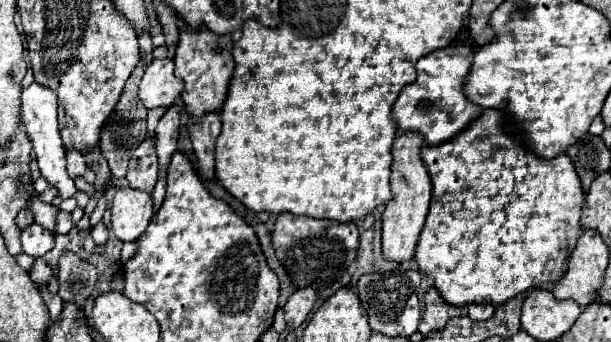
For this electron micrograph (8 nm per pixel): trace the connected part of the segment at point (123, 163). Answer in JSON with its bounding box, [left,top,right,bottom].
[99,65,147,179]

